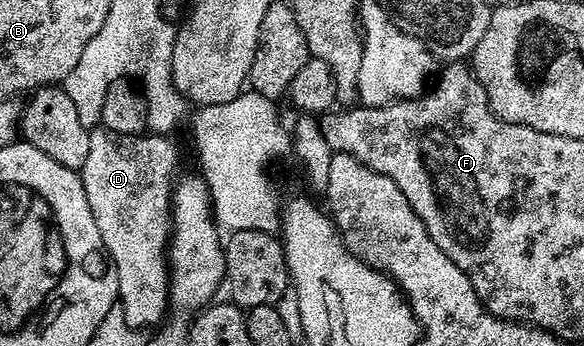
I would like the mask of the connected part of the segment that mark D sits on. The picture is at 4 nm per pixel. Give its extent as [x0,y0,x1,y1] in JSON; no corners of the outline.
[79,127,178,330]

